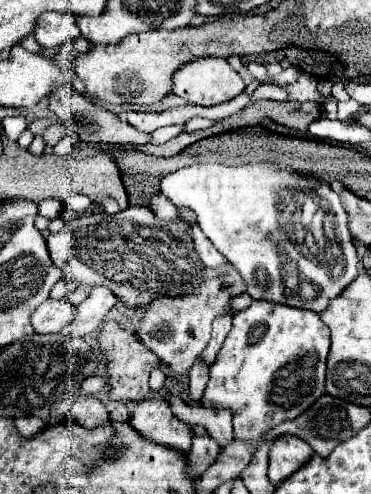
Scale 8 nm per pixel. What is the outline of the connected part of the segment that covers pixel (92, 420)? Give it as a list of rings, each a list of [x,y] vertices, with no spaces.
[[[94,396],[78,398],[70,410],[70,418],[84,428],[98,428],[98,426],[110,422],[106,406]]]

